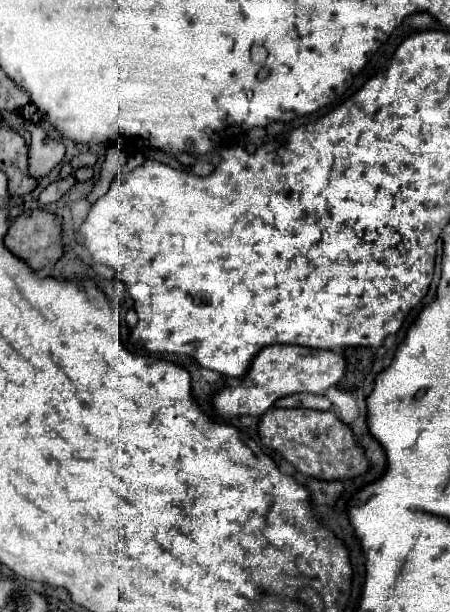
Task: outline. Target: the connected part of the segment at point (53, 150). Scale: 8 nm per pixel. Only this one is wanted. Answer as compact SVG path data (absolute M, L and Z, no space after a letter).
M31 126L31 146L29 146L29 168L33 168L35 178L47 176L65 156L65 144L61 140L49 138L47 130L41 126Z

